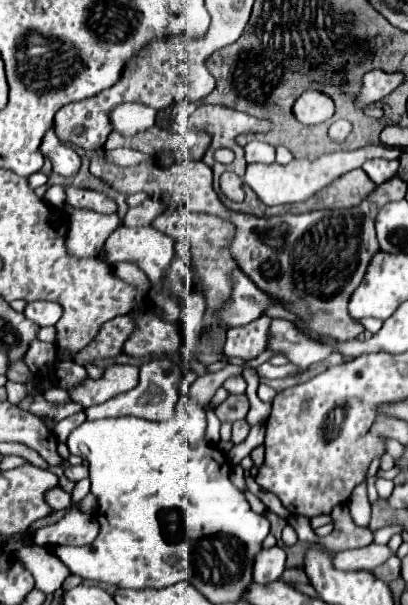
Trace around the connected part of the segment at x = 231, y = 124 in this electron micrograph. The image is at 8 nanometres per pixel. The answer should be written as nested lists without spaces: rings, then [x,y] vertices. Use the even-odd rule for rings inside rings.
[[[198,106],[196,108],[196,112],[190,116],[190,126],[200,126],[200,130],[204,130],[204,132],[208,132],[210,136],[212,136],[212,144],[210,144],[210,148],[206,150],[206,154],[204,154],[204,162],[212,168],[212,172],[214,172],[214,188],[216,188],[216,192],[218,192],[218,178],[220,178],[220,174],[222,172],[226,172],[226,170],[232,170],[232,172],[236,172],[238,176],[244,176],[244,172],[246,172],[246,160],[244,160],[244,150],[236,144],[236,136],[238,134],[242,134],[242,132],[248,132],[248,130],[256,130],[256,132],[268,132],[270,130],[270,124],[268,124],[268,120],[256,120],[254,116],[248,116],[248,114],[244,114],[244,112],[238,112],[238,110],[230,110],[230,108],[224,108],[224,106]],[[220,146],[226,146],[226,148],[232,148],[234,150],[234,154],[236,154],[236,158],[234,158],[234,162],[232,164],[228,164],[228,166],[224,166],[224,164],[218,164],[216,160],[214,160],[214,150],[216,148],[220,148]]]

